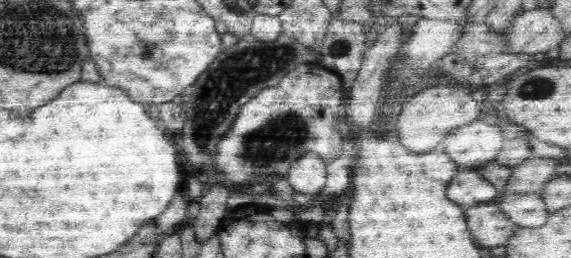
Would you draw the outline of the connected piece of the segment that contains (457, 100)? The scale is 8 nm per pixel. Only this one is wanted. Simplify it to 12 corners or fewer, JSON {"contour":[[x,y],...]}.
{"contour":[[464,85],[418,89],[394,117],[400,143],[426,153],[478,119]]}

